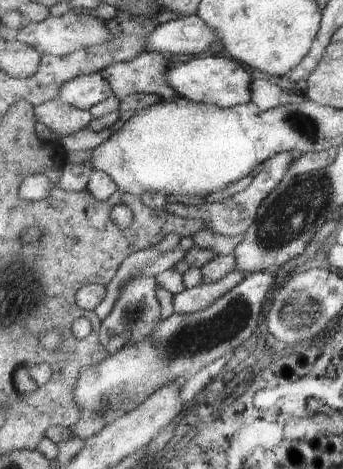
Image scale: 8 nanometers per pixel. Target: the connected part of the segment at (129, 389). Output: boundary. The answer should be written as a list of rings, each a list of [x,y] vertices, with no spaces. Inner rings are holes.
[[[279,271],[253,273],[211,308],[197,314],[174,312],[162,320],[154,340],[143,340],[139,346],[127,346],[103,360],[97,368],[84,368],[77,386],[77,400],[83,406],[85,416],[113,422],[161,388],[177,382],[179,378],[199,375],[219,358],[245,344],[264,318],[263,307],[269,303],[267,294],[276,288],[277,282],[285,279],[283,275]]]

